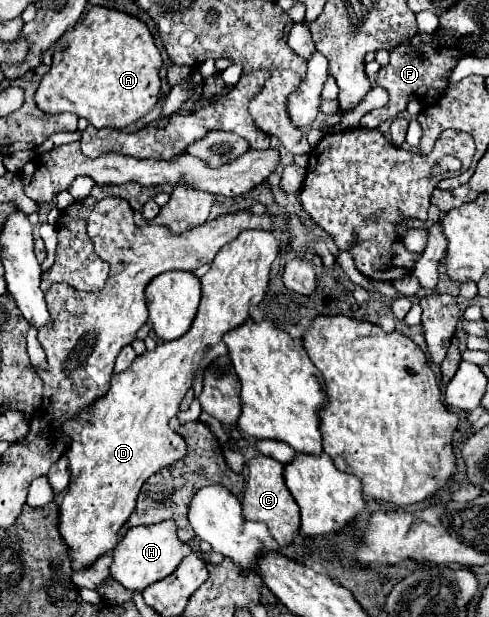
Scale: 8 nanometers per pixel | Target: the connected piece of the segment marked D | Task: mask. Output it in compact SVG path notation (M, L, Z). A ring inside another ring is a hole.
M249 229L243 231L235 241L225 245L211 263L211 271L201 277L201 305L193 327L175 341L161 341L155 351L145 351L143 355L135 357L133 365L123 371L115 373L111 379L111 387L105 397L97 399L91 407L87 405L81 409L73 419L69 419L63 427L67 437L71 437L71 445L67 451L69 465L71 465L71 481L69 493L65 495L59 507L59 533L69 547L69 557L73 569L81 569L91 565L97 557L109 553L117 545L117 531L129 519L131 511L135 509L135 501L143 483L163 467L169 467L181 461L187 453L187 443L181 435L177 435L169 427L169 419L177 417L179 423L197 421L201 415L201 405L197 401L199 393L203 391L203 375L205 369L221 355L229 355L229 349L223 343L223 335L231 329L237 329L245 321L251 319L251 307L259 305L267 283L271 263L279 255L279 239L275 233ZM187 391L193 391L193 401L189 409L181 409L181 401L185 399Z

